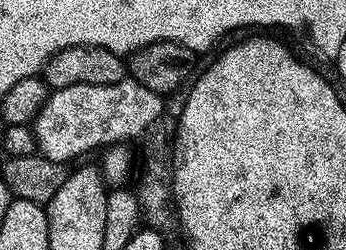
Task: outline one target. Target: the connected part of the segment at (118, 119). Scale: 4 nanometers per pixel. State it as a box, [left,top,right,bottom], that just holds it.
[33,79,165,163]

